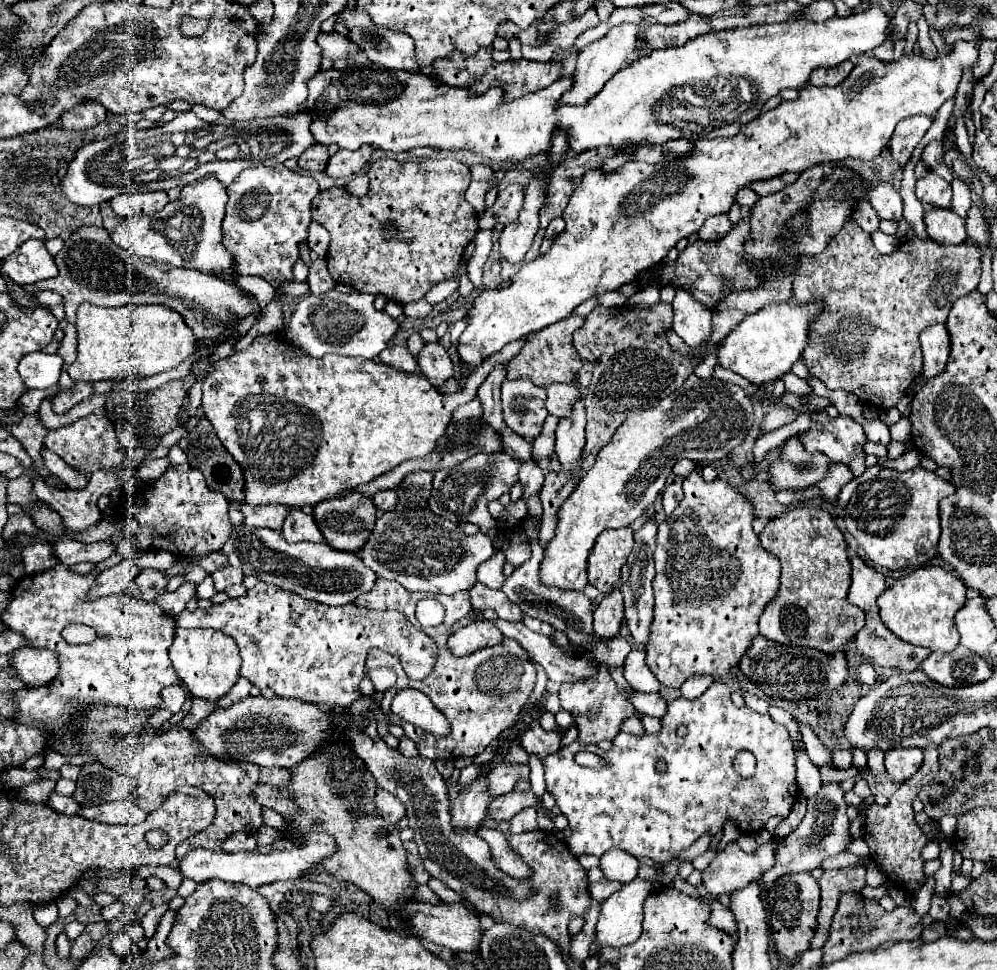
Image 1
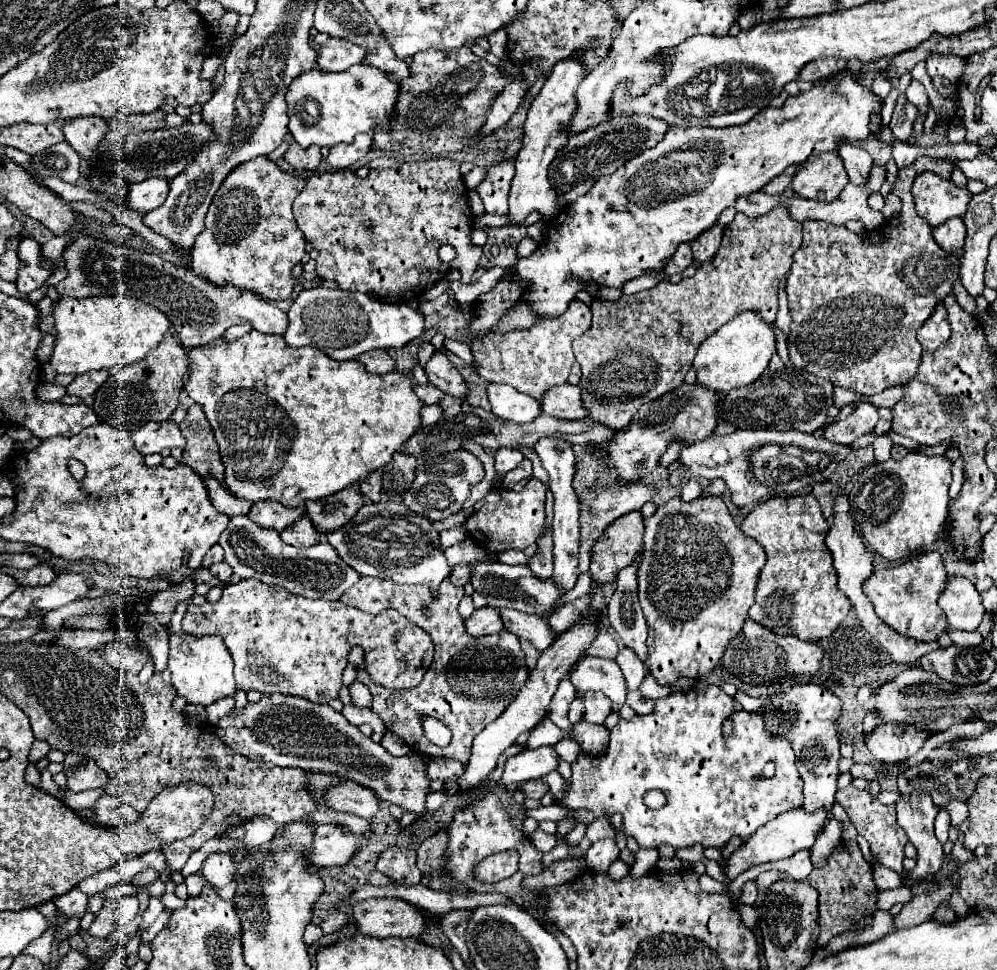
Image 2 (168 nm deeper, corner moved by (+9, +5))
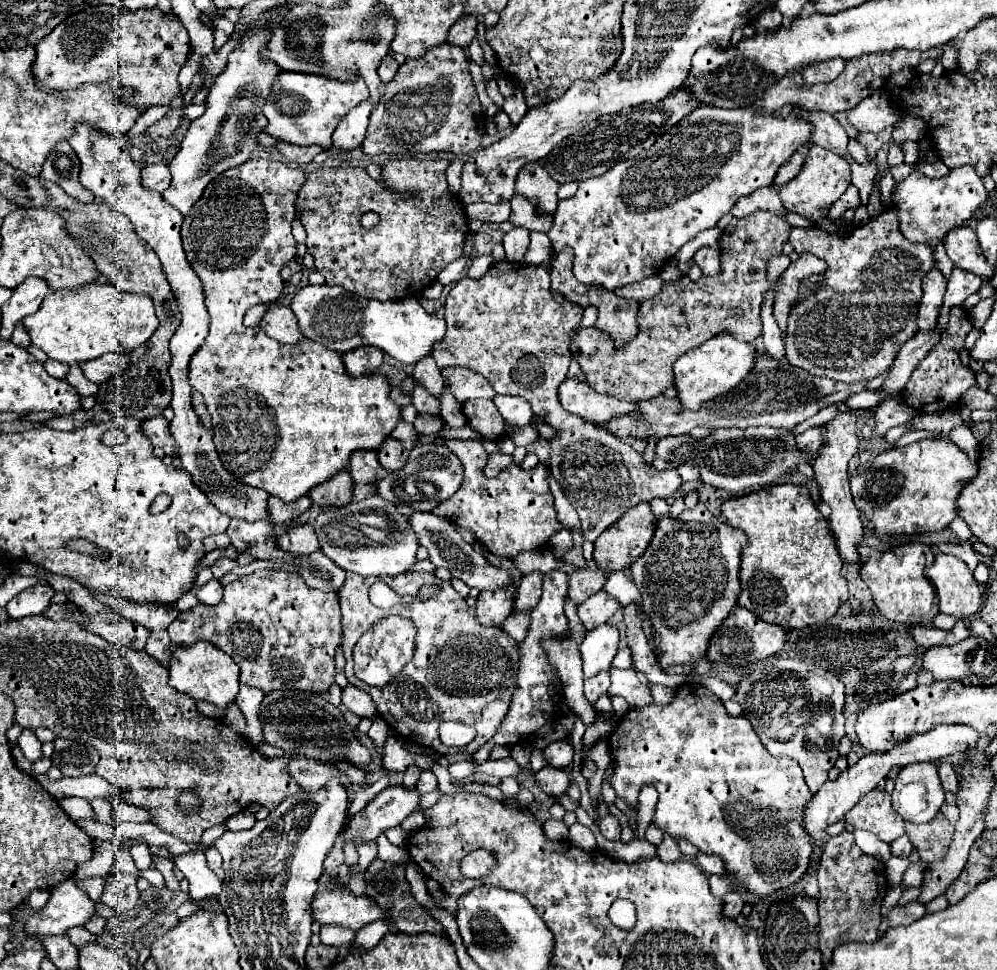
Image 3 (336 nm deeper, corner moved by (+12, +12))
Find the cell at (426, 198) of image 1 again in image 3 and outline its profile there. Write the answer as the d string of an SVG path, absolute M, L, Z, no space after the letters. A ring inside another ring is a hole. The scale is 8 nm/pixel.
M391 160L383 166L383 178L389 188L373 180L363 168L319 168L311 172L299 192L297 210L301 210L301 222L307 230L305 246L313 254L315 268L325 276L327 284L343 286L353 294L381 302L419 296L423 288L433 284L437 274L463 254L463 242L469 232L465 206L447 190L447 166L449 160ZM409 190L417 192L417 196L407 198L401 194ZM365 212L377 212L381 216L381 222L371 230L365 230L359 222Z

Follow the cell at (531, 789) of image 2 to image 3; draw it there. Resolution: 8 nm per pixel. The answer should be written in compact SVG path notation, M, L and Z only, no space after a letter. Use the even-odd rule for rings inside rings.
M545 768L541 770L541 790L549 796L559 796L565 794L567 788L571 784L571 776L567 772L563 772L561 768ZM551 770L551 774L549 774Z

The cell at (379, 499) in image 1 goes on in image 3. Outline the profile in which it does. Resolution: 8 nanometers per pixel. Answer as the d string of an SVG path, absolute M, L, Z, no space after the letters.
M357 450L351 454L349 474L357 484L373 484L377 480L377 452L375 450Z

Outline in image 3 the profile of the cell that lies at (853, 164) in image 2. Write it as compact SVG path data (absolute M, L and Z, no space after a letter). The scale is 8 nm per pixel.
M803 110L799 114L799 118L813 126L813 132L811 132L811 142L813 144L823 146L823 148L827 148L827 150L831 150L839 156L847 154L847 140L849 138L847 138L843 126L831 114Z

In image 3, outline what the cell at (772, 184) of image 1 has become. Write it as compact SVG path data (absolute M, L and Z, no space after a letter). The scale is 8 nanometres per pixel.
M801 152L793 154L793 156L779 168L779 174L777 174L777 178L775 178L775 184L777 184L777 186L783 186L783 184L787 184L789 180L793 180L793 178L801 172L803 162L805 162L805 154L801 154Z

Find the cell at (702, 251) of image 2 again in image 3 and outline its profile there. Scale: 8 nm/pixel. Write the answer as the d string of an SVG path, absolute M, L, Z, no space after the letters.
M701 248L695 256L693 256L695 264L703 270L705 276L715 276L719 274L721 266L719 266L719 250L715 248Z

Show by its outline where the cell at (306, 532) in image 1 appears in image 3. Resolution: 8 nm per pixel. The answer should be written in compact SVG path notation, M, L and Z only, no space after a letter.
M297 524L293 530L279 538L279 548L291 556L307 556L319 550L311 524Z

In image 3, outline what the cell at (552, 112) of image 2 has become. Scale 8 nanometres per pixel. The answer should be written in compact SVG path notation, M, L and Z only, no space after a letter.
M529 162L517 178L515 192L523 194L527 200L531 200L533 206L537 206L541 212L553 214L557 206L557 188L559 184L551 180L551 176L543 170L539 162Z

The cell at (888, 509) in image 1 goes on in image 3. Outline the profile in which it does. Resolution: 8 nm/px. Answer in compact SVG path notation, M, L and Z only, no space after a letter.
M949 438L939 440L921 440L913 442L903 448L891 448L887 452L881 452L875 462L861 474L849 476L851 494L855 500L855 506L871 520L875 526L875 532L891 538L893 534L917 534L917 532L939 532L945 526L953 522L955 514L955 500L963 486L977 474L977 462L971 462L969 456Z

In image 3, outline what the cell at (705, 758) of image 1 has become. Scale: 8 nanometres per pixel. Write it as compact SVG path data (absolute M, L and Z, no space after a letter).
M683 684L679 690L677 690L677 696L671 704L667 706L645 706L645 708L633 708L629 710L625 716L623 716L623 722L617 724L613 736L609 738L609 746L611 746L611 754L615 758L615 770L613 770L613 776L611 776L611 786L615 788L617 796L621 796L629 806L635 806L637 802L637 796L639 796L639 790L643 788L643 784L653 784L659 792L659 802L657 802L657 812L655 812L655 818L653 818L653 824L657 824L665 834L671 834L675 840L677 838L687 838L691 844L695 844L701 852L705 854L713 854L713 856L719 856L723 862L725 862L725 868L727 868L727 874L735 880L737 886L745 888L747 892L751 894L757 894L761 898L765 896L771 896L775 894L777 890L789 890L791 886L795 886L803 874L809 870L809 864L811 864L811 854L815 850L815 842L813 838L805 832L805 826L803 826L803 812L805 812L805 806L807 802L813 798L813 794L809 792L807 784L805 784L805 778L803 778L803 772L801 772L801 766L791 760L791 758L773 758L767 748L761 744L759 736L755 734L755 730L751 728L751 724L747 722L747 718L739 716L739 718L731 718L725 708L723 708L723 702L713 694L709 692L707 688L699 686L699 684Z

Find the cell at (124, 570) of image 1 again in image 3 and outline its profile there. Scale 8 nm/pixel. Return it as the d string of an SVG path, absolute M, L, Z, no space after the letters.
M33 586L33 588L23 590L15 598L11 598L5 610L11 618L25 618L25 616L41 614L49 606L53 594L55 590L49 586Z

